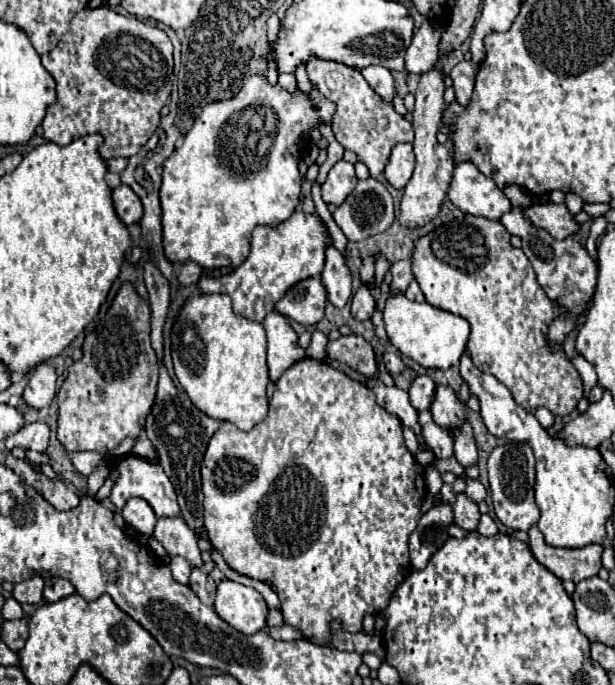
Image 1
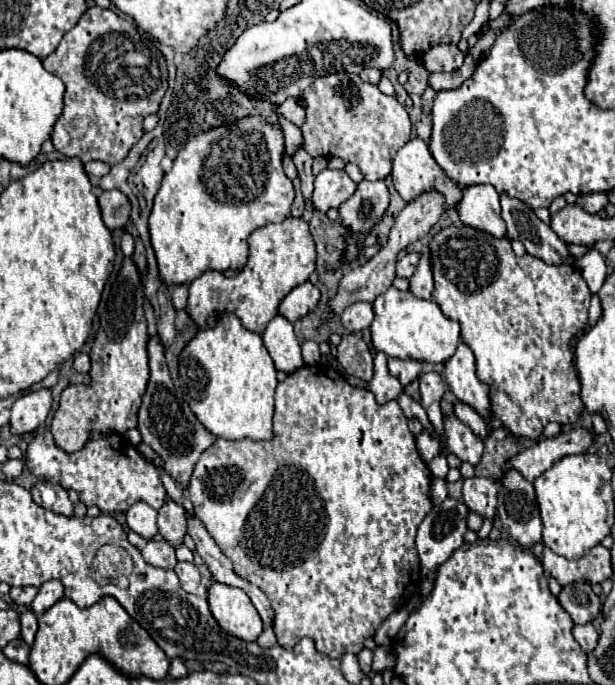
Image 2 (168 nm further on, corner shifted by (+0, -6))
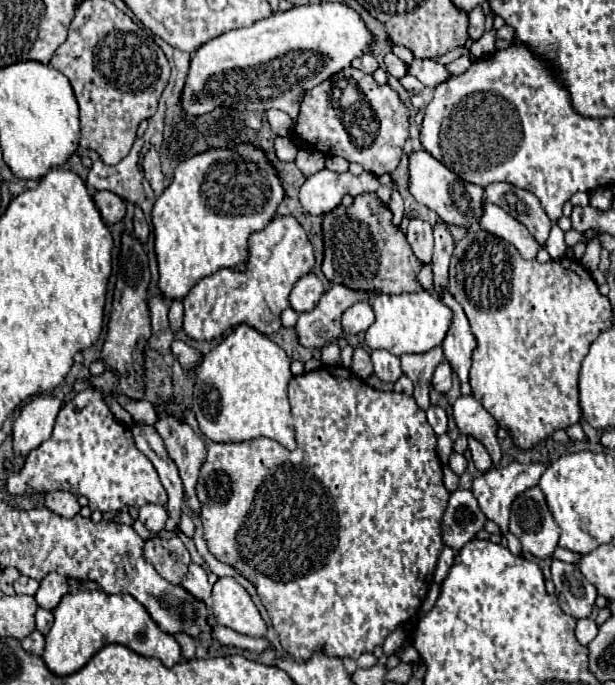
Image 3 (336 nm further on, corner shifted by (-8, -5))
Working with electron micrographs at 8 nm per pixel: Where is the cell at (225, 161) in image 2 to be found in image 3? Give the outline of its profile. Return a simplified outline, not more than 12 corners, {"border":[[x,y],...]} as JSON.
{"border":[[251,144],[181,162],[151,214],[157,288],[247,262],[285,190]]}

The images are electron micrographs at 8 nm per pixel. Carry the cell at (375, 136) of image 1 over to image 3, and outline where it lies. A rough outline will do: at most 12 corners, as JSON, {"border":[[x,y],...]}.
{"border":[[345,68],[307,90],[293,126],[309,148],[391,174],[409,110]]}

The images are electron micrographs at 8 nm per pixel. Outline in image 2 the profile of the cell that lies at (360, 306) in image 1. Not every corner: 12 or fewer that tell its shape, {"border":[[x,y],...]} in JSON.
{"border":[[353,303],[341,313],[349,333],[363,331],[373,321],[369,303]]}

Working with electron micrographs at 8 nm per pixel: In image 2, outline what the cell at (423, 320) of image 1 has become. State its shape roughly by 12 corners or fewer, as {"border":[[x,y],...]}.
{"border":[[389,287],[373,301],[373,347],[445,363],[461,327],[435,301]]}

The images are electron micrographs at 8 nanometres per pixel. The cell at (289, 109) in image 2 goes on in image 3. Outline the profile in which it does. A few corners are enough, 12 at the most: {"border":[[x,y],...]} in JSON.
{"border":[[267,110],[265,118],[279,136],[291,136],[293,120],[281,110]]}

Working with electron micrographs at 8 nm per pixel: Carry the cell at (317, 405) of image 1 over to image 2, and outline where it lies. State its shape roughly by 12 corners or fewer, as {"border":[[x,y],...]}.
{"border":[[277,385],[197,519],[289,649],[357,655],[419,591],[431,471],[399,403]]}

